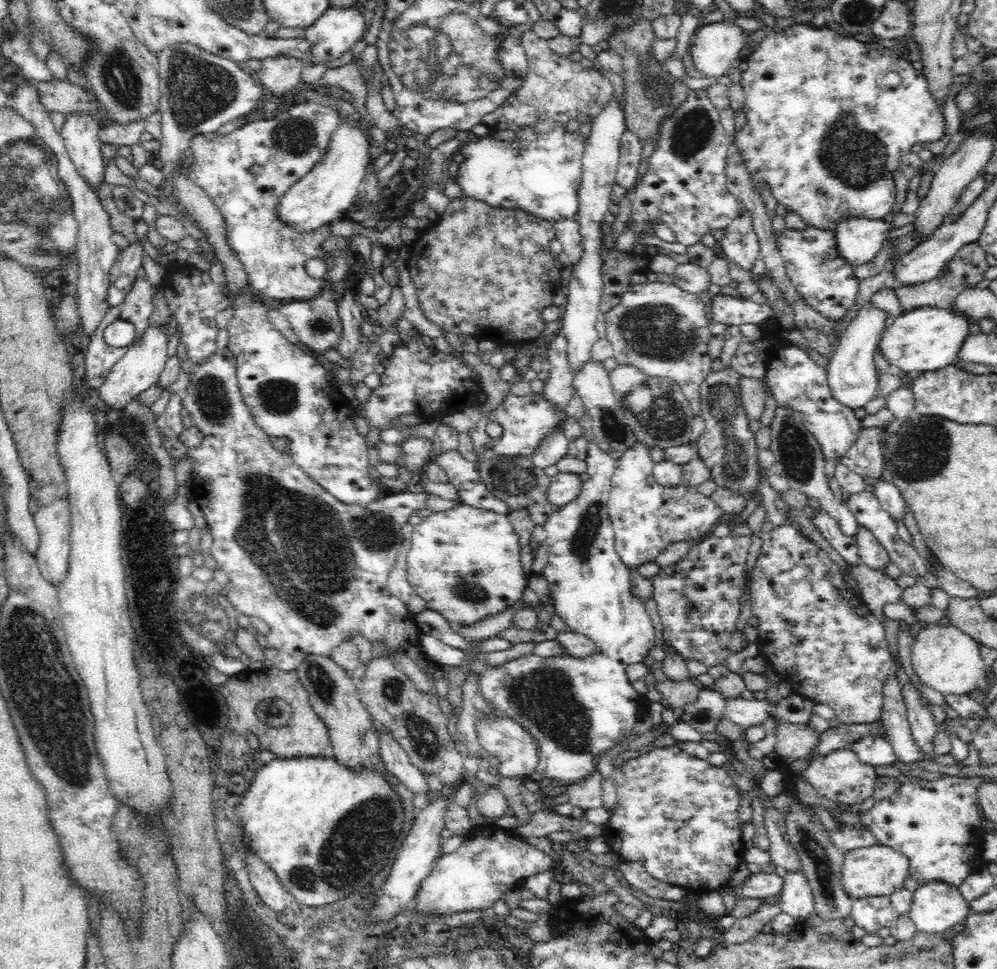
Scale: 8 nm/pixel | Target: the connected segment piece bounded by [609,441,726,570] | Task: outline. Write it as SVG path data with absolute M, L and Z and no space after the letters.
M640 441L628 450L624 450L616 461L611 478L612 488L609 494L609 515L615 532L615 551L622 562L634 570L645 562L653 562L656 555L673 542L690 541L692 543L710 534L714 526L726 516L718 503L709 496L696 491L696 487L682 484L674 487L662 486L653 475L654 461L650 458L650 448Z

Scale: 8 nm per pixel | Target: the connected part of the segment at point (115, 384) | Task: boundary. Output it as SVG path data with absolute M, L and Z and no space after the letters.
M148 326L142 338L137 339L130 348L126 350L122 358L114 364L105 378L104 384L97 389L97 395L107 406L107 409L124 410L134 398L138 398L144 390L157 384L160 373L164 370L165 362L168 360L166 349L168 348L168 337L163 326Z

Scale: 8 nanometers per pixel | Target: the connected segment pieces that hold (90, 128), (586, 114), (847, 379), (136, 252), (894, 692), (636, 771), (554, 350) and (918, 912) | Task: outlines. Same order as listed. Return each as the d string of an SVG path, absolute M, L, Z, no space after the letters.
M68 114L60 131L78 175L84 177L84 181L96 191L105 183L104 160L100 150L104 144L99 139L100 129L100 125L87 114Z
M532 30L524 32L522 46L528 59L528 68L522 84L493 113L482 116L481 122L500 130L521 130L542 119L554 119L563 124L569 120L590 123L612 98L612 84L595 68L584 67L568 56L556 54L547 43Z
M866 301L856 313L856 316L841 332L837 342L835 353L829 359L827 370L830 393L836 400L850 409L863 408L866 402L870 402L877 393L879 383L878 369L874 361L874 352L879 347L879 340L887 327L888 313L870 301Z
M137 238L136 242L118 252L116 262L110 270L110 288L105 296L108 306L117 307L124 302L126 294L134 285L137 271L142 266L142 256L145 252L142 240Z
M892 672L891 675L883 689L883 708L879 721L883 724L887 741L893 746L898 761L906 764L922 762L927 758L912 737L902 685L896 674Z
M678 745L656 747L651 752L628 760L611 773L617 801L604 825L609 848L621 860L642 862L646 872L664 882L695 894L719 891L728 886L732 872L743 860L740 789L724 766L685 754Z
M561 331L547 346L548 363L547 369L550 372L549 379L544 382L543 392L540 396L554 402L554 407L558 407L565 416L565 406L569 404L574 395L573 387L574 374L572 372L567 353L567 338Z
M930 881L913 894L908 915L920 932L938 935L962 923L969 913L969 905L956 885Z

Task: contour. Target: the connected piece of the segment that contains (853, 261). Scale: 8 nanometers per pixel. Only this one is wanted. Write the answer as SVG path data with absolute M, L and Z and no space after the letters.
M840 218L834 230L836 249L853 267L866 264L880 252L892 227L880 218Z

